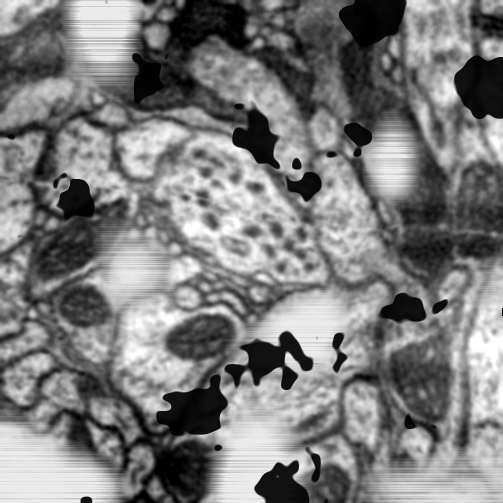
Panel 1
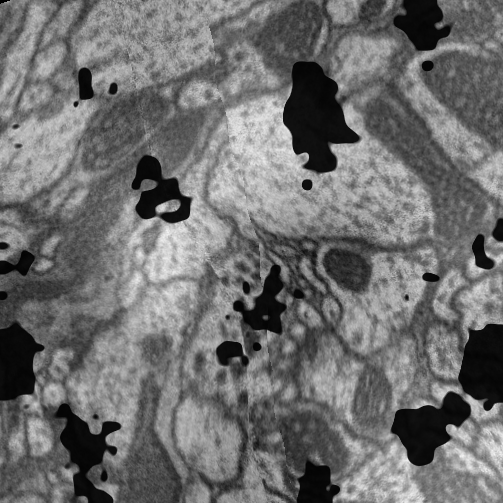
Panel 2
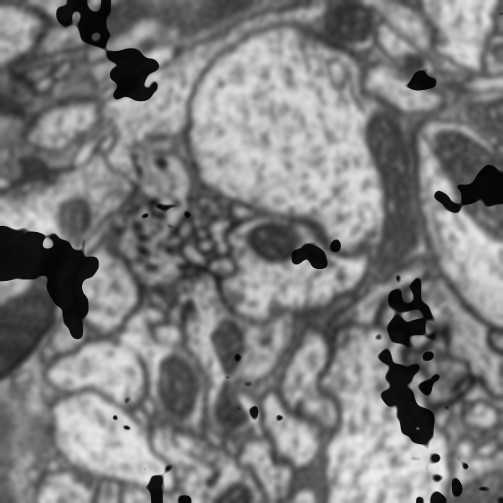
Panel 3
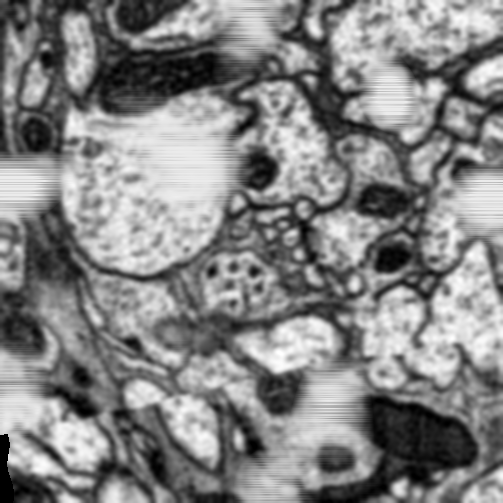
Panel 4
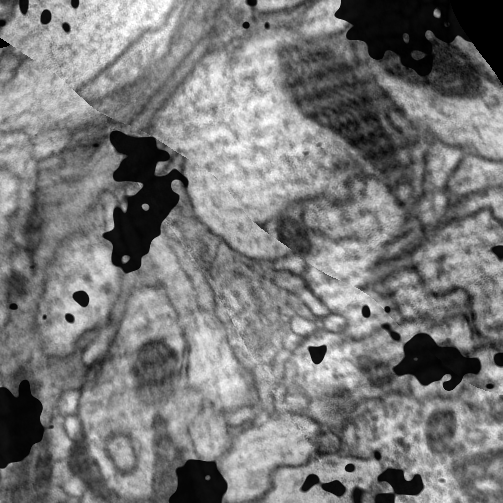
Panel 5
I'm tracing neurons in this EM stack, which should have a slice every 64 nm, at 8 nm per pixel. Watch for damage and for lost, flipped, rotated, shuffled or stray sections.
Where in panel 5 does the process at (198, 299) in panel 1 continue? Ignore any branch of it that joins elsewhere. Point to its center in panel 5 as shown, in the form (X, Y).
(336, 324)

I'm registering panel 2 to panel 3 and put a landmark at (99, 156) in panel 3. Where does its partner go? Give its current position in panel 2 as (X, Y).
(142, 281)

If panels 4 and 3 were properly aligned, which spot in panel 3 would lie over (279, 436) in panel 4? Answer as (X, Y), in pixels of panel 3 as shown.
(31, 210)

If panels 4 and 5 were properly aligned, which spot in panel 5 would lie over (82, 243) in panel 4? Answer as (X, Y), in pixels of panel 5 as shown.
(162, 122)

